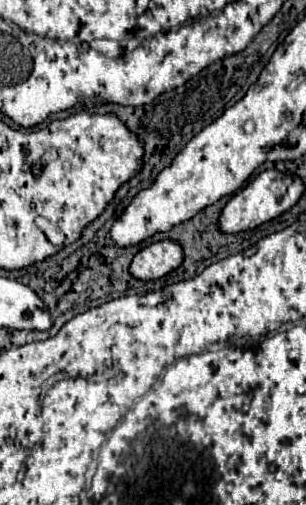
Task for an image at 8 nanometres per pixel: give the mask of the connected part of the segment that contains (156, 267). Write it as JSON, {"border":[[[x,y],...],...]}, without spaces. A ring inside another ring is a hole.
{"border":[[[160,240],[142,248],[132,264],[130,274],[140,280],[156,280],[176,270],[184,260],[184,250],[176,240]]]}

